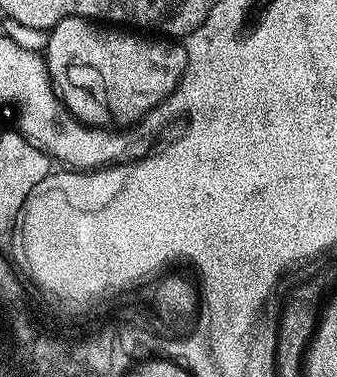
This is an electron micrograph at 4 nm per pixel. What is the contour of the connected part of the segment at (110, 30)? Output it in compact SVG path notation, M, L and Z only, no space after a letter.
M68 17L49 30L49 42L47 43L43 56L45 66L49 68L49 75L53 78L59 96L70 110L77 110L81 117L86 117L88 121L129 121L129 117L136 117L138 121L147 116L159 103L163 103L177 90L177 85L181 81L183 71L187 67L187 51L184 44L177 39L166 39L161 35L142 35L137 31L130 31L125 27L110 27L105 23L98 23L87 17Z

